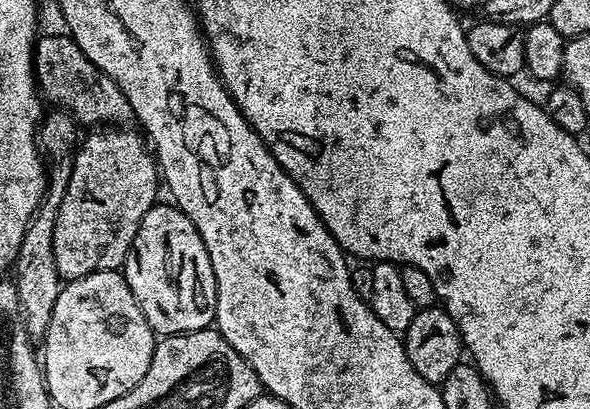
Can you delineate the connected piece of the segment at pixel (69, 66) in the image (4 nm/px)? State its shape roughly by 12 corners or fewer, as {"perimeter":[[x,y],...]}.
{"perimeter":[[66,33],[39,36],[43,98],[77,124],[128,125],[130,101]]}

